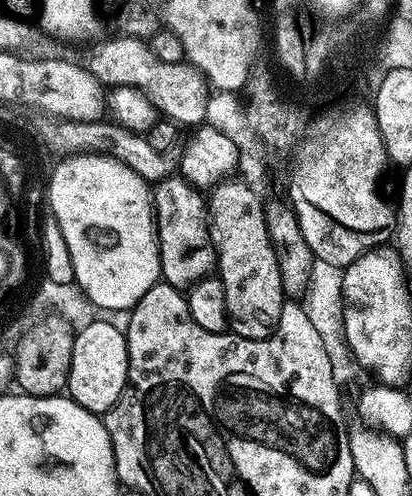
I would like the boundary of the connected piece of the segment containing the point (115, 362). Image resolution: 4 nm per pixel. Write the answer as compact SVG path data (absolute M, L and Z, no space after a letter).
M110 319L95 320L92 324L81 327L75 333L73 342L73 362L69 366L66 395L77 401L85 410L96 414L107 412L121 398L123 388L127 384L127 338L124 332L117 330Z

